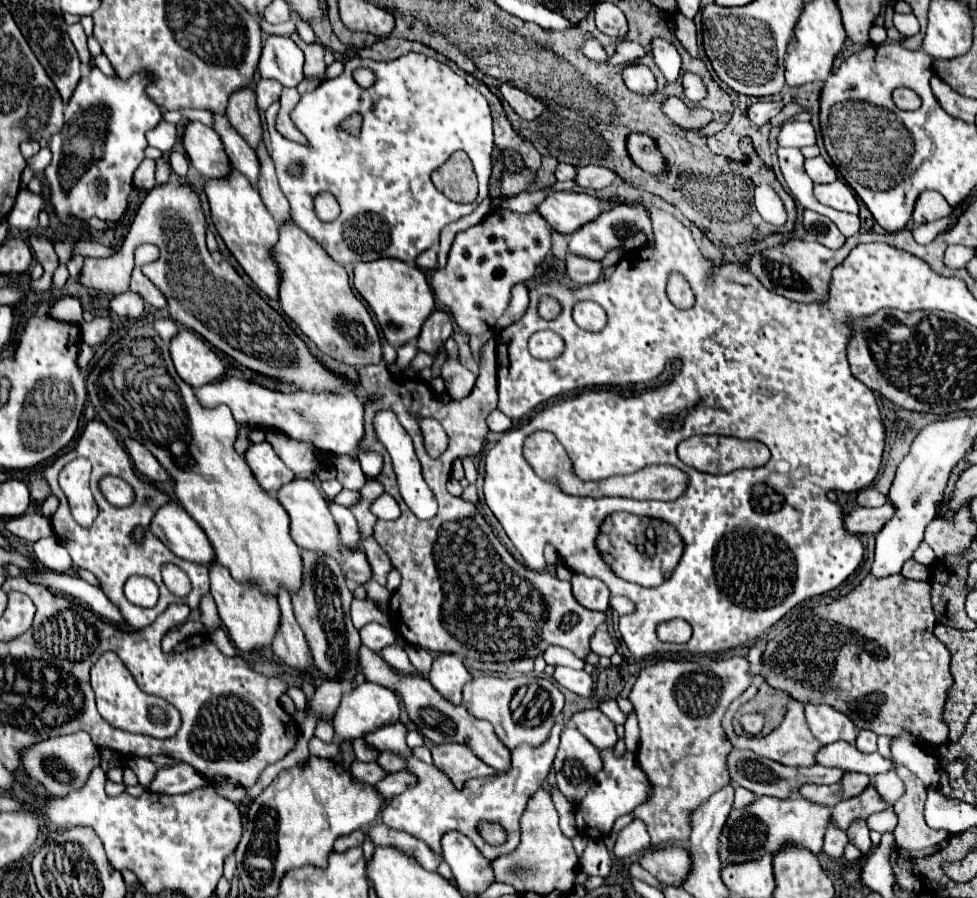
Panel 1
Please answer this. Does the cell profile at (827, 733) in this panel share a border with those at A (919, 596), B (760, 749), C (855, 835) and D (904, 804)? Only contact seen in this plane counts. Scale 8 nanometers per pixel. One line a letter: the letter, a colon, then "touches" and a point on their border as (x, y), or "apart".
A: touches (837, 710)
B: touches (809, 727)
C: apart
D: apart

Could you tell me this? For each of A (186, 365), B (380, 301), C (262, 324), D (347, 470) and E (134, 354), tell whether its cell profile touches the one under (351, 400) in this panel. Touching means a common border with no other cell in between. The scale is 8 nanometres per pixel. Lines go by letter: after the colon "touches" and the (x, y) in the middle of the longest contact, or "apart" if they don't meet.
A: touches (207, 383)
B: apart
C: touches (323, 392)
D: touches (358, 462)
E: touches (216, 406)

